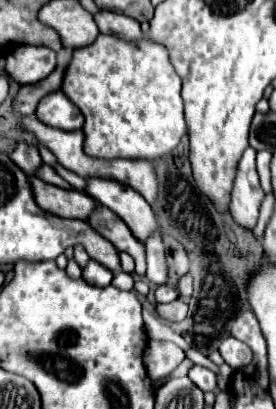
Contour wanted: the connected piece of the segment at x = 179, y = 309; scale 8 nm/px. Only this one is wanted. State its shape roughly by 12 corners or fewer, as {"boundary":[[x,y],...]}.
{"boundary":[[183,300],[157,304],[157,314],[169,322],[187,316]]}

